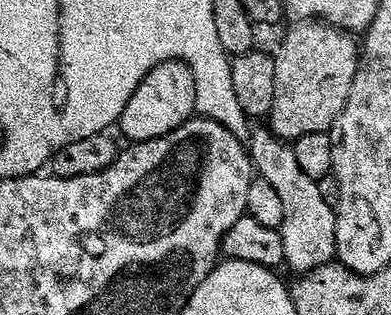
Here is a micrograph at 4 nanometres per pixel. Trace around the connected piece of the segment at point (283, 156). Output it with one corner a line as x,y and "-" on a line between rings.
256,128
249,138
249,152
254,172
265,179
265,183
270,183
277,196
281,199
281,204
285,210
285,219
279,228
281,243
284,247
283,259
286,268
292,269
292,274
302,275
311,273
317,267
325,267
336,260
335,252
337,251
337,219
335,210
326,204
320,196
320,190
317,181
314,181
301,167
297,164
295,150
288,142
281,140
271,132
270,128

